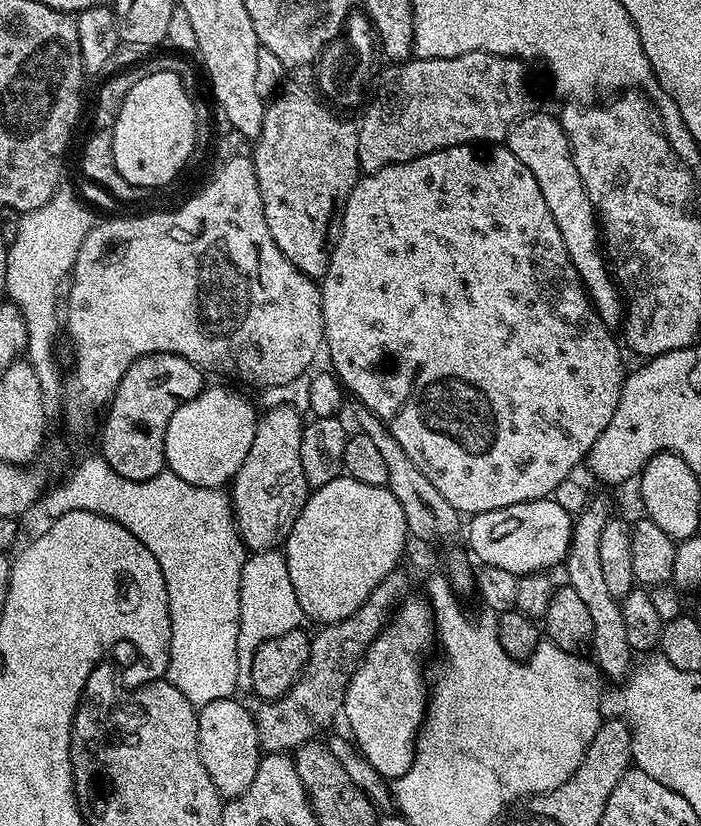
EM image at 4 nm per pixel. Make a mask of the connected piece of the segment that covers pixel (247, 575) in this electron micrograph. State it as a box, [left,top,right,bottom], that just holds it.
[237,551,305,689]

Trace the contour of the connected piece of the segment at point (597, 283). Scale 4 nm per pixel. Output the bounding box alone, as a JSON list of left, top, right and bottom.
[506,110,625,329]

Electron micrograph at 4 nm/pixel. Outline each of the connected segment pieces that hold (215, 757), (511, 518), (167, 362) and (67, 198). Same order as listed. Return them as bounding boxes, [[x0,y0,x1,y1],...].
[[196,698,262,798],[470,498,574,577],[98,352,206,480],[3,186,94,413]]

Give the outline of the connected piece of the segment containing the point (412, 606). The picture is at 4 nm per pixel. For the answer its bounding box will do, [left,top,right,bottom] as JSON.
[342,595,436,782]

